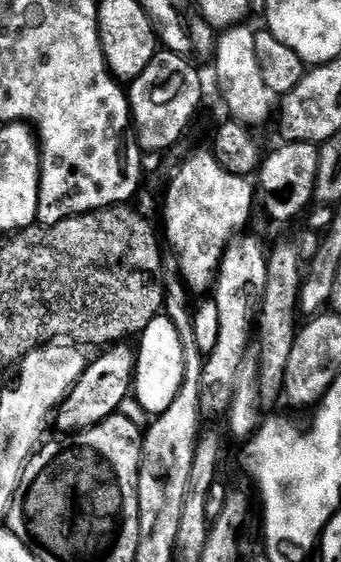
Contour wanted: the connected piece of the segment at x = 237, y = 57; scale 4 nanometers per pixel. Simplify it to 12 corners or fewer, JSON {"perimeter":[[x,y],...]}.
{"perimeter":[[223,29],[212,66],[226,106],[250,126],[275,113],[256,30]]}

